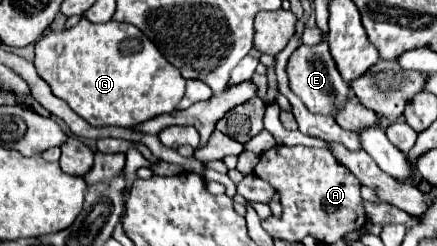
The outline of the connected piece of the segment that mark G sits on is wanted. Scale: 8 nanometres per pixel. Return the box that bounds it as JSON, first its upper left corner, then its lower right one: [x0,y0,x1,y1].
[33,18,185,128]

